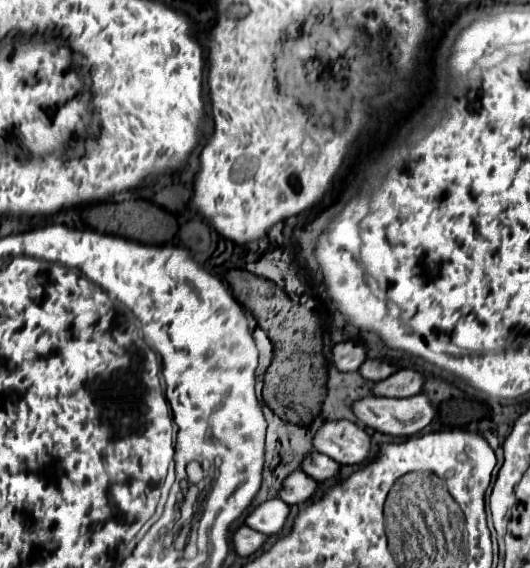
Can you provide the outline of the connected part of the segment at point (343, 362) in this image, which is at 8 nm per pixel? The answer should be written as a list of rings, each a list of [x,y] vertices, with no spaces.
[[[356,341],[338,343],[332,351],[332,365],[336,365],[340,371],[358,371],[364,361],[366,349],[362,343]]]

